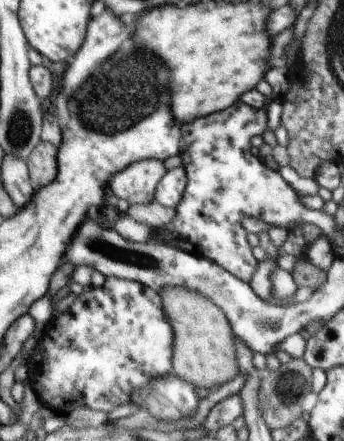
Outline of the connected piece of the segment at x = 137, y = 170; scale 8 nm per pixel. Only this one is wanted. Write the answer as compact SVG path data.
M161 160L135 162L124 170L124 174L116 174L112 192L129 204L148 204L155 200L157 186L166 173L167 169Z

